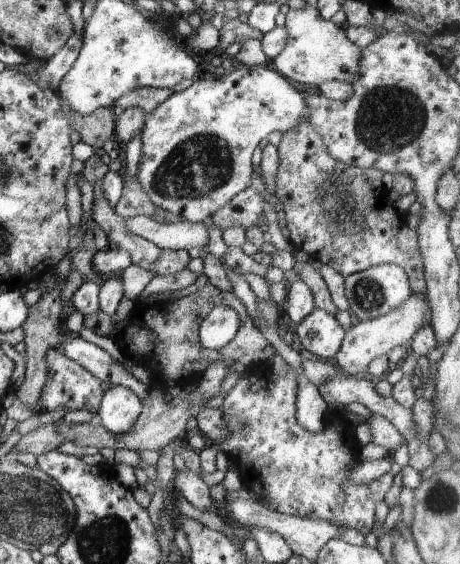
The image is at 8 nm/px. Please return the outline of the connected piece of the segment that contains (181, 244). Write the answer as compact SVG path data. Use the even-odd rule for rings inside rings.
M144 215L126 219L132 234L149 240L154 246L170 250L190 250L207 246L209 222L178 221L161 223Z

